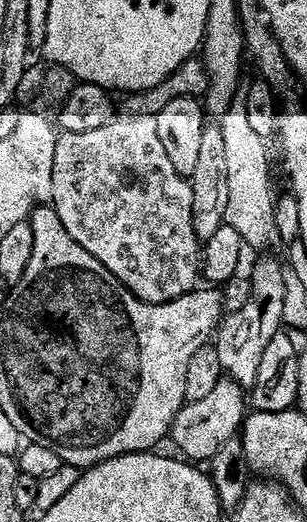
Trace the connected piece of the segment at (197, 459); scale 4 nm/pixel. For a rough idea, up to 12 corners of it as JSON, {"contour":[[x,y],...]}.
{"contour":[[224,378],[187,403],[170,438],[185,459],[210,462],[239,435],[245,389]]}

